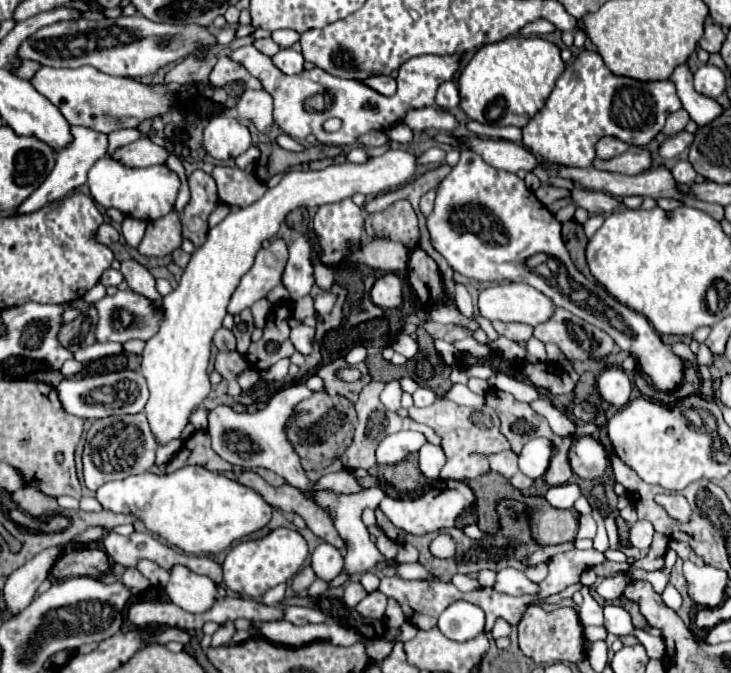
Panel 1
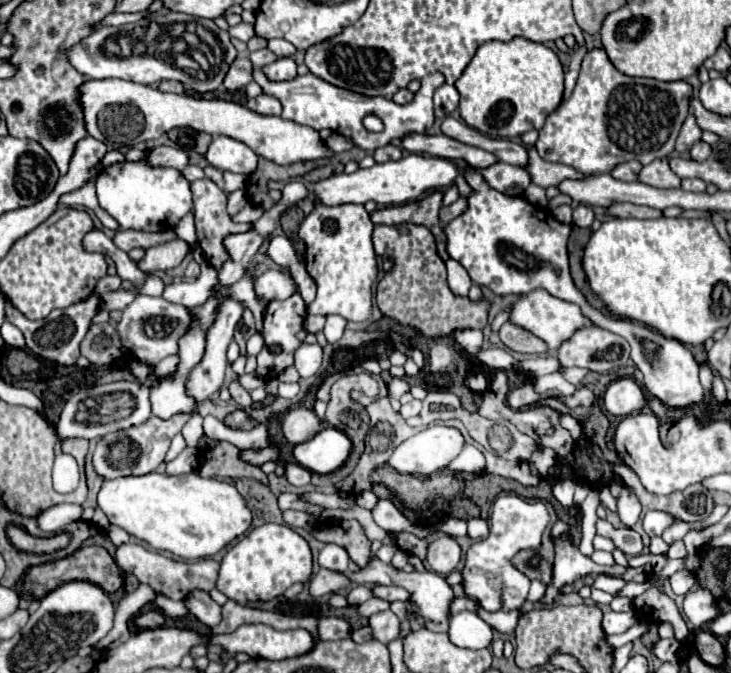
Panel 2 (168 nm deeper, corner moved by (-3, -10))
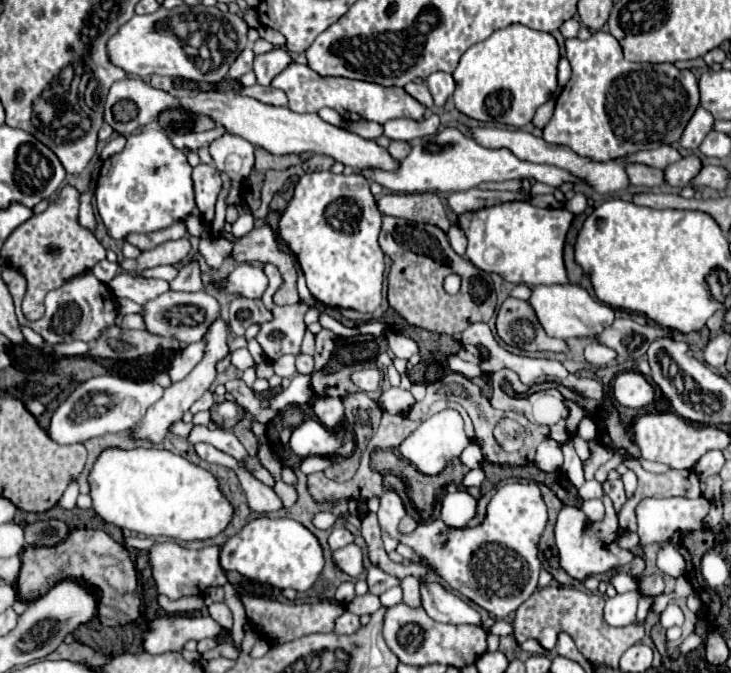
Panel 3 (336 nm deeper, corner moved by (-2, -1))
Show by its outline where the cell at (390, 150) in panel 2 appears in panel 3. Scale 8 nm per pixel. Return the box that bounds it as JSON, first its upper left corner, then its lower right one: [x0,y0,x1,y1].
[387,141,411,161]

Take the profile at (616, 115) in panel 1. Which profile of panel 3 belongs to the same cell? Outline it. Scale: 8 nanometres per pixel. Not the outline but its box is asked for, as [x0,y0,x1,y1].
[543,31,699,163]

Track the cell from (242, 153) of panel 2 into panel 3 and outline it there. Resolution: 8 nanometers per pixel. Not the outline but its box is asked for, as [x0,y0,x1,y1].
[209,133,253,183]

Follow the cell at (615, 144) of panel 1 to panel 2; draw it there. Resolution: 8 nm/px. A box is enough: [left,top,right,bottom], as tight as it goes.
[610,160,642,182]

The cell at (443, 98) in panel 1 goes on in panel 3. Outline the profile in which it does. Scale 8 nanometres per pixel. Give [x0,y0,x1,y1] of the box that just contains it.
[427,71,455,107]

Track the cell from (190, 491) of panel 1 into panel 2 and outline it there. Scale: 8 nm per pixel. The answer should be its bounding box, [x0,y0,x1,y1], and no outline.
[98,472,252,560]

